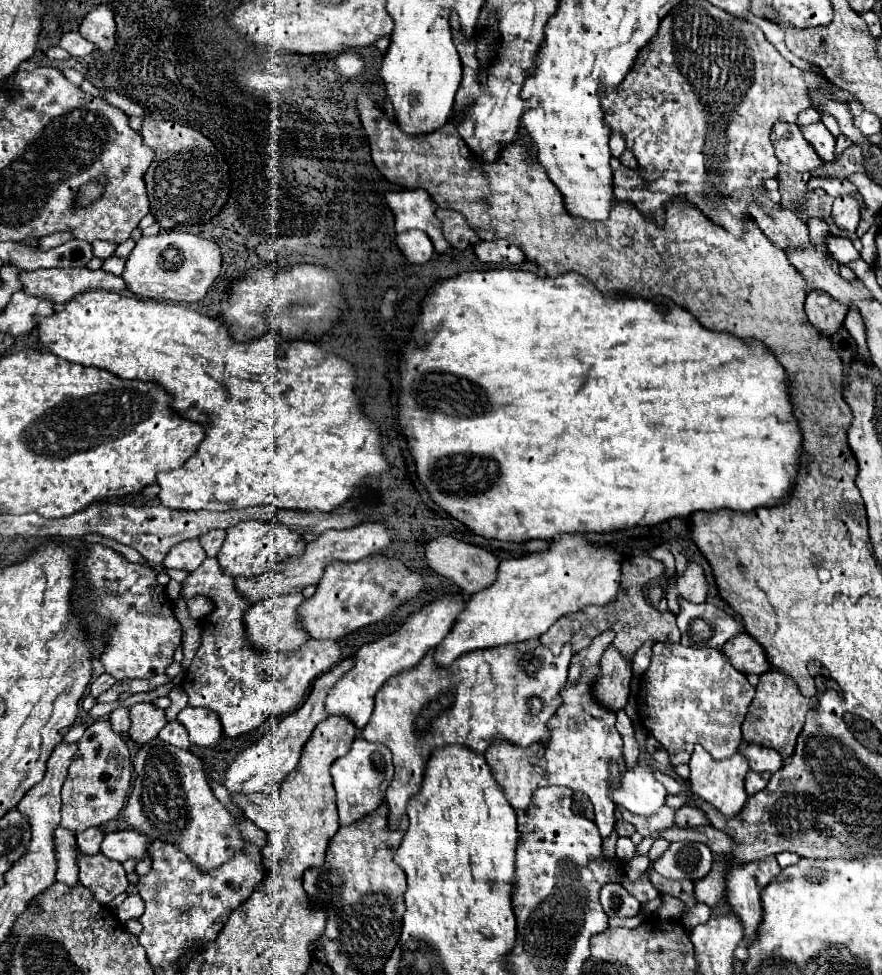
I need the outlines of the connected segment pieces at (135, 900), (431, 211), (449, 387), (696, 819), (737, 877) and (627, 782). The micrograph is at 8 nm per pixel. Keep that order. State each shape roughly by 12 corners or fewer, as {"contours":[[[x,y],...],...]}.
{"contours":[[[139,894],[115,908],[121,922],[141,918],[145,906]],[[425,190],[385,194],[395,230],[423,230],[447,250],[435,204]],[[465,272],[401,348],[489,540],[781,504],[761,342],[575,272]],[[691,806],[675,810],[675,824],[681,828],[703,826],[705,814]],[[759,862],[733,866],[727,900],[755,938],[761,922]],[[609,764],[609,798],[639,816],[655,814],[667,790],[651,768]]]}

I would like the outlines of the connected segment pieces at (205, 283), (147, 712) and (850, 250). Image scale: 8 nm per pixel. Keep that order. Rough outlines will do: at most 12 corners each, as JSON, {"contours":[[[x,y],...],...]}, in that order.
{"contours":[[[141,236],[121,278],[139,298],[197,302],[221,270],[215,242]],[[151,702],[131,710],[129,738],[143,746],[165,726],[165,712]],[[827,236],[827,250],[837,262],[847,264],[859,258],[849,238]]]}

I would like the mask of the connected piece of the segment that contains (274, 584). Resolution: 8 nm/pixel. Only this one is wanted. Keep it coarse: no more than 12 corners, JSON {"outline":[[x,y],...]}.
{"outline":[[381,524],[327,530],[259,578],[235,578],[253,606],[317,584],[331,562],[389,546]]}

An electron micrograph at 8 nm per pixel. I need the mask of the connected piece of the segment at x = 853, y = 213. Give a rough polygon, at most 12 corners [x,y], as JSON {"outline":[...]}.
{"outline":[[835,198],[831,220],[853,234],[861,220],[857,200]]}

